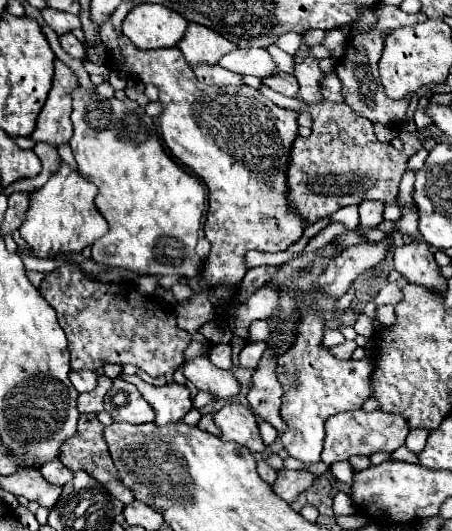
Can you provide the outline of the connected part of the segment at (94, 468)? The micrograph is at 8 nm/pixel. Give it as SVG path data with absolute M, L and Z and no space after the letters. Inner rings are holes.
M81 413L79 415L79 427L77 427L77 435L73 439L67 439L63 449L61 449L61 463L69 469L69 471L85 471L89 473L93 479L97 479L113 497L117 497L121 503L131 503L135 497L133 493L121 483L119 475L117 475L117 469L113 465L113 459L109 455L109 449L107 449L107 443L103 439L103 429L105 425L97 421L97 417L93 413Z

